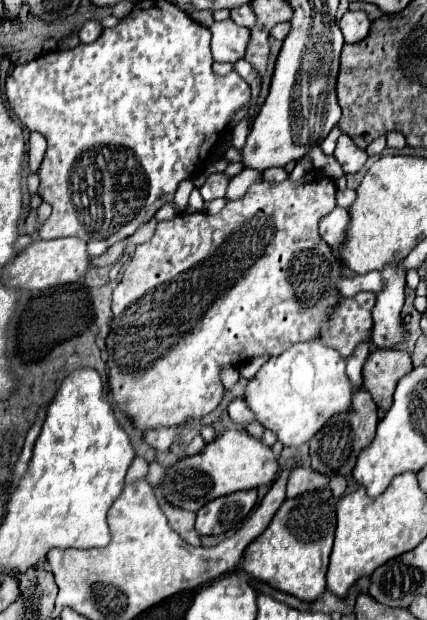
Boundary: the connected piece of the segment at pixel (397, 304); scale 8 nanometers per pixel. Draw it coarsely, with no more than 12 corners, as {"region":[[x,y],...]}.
{"region":[[398,264],[382,270],[386,288],[372,310],[372,342],[396,348],[408,338],[400,312],[404,274]]}

